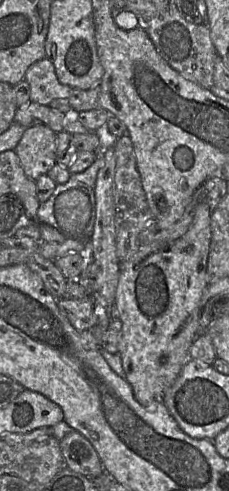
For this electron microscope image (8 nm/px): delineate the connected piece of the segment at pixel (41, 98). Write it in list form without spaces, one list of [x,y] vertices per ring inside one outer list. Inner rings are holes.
[[[45,57],[27,69],[24,80],[29,85],[30,102],[40,105],[48,105],[55,99],[68,99],[73,89],[59,82],[52,62]]]

